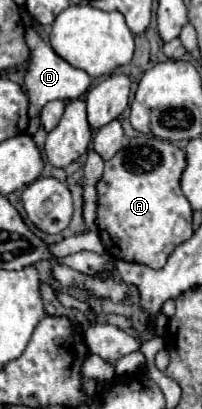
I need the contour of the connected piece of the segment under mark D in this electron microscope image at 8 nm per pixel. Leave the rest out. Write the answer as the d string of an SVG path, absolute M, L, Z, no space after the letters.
M32 28L26 30L26 42L30 48L30 62L28 62L28 74L26 74L26 90L28 90L28 98L30 98L30 116L34 116L36 112L40 112L40 108L50 102L50 100L74 100L80 98L92 84L92 78L84 72L78 70L74 66L70 66L66 60L62 60L52 46L48 46L38 32L34 32Z

